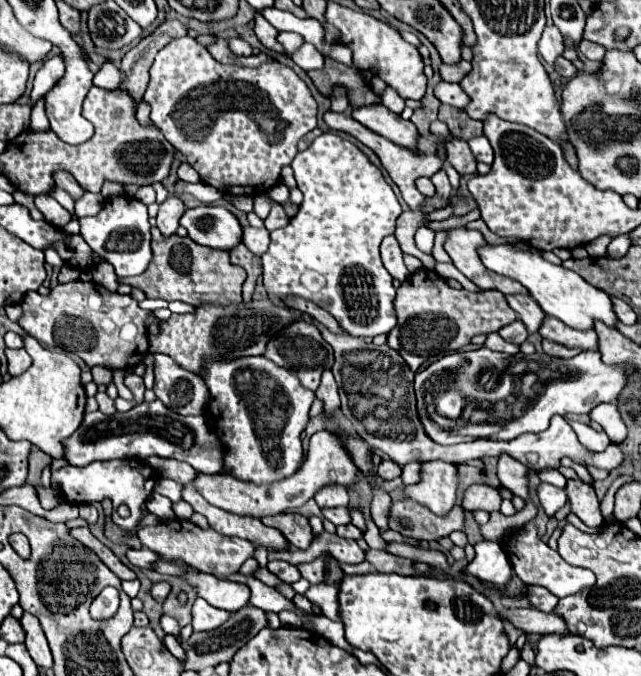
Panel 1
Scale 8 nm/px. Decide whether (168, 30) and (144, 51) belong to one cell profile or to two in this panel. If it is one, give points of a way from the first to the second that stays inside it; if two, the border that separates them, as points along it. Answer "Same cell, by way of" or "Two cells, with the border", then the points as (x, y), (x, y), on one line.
Same cell, by way of (157, 44)

